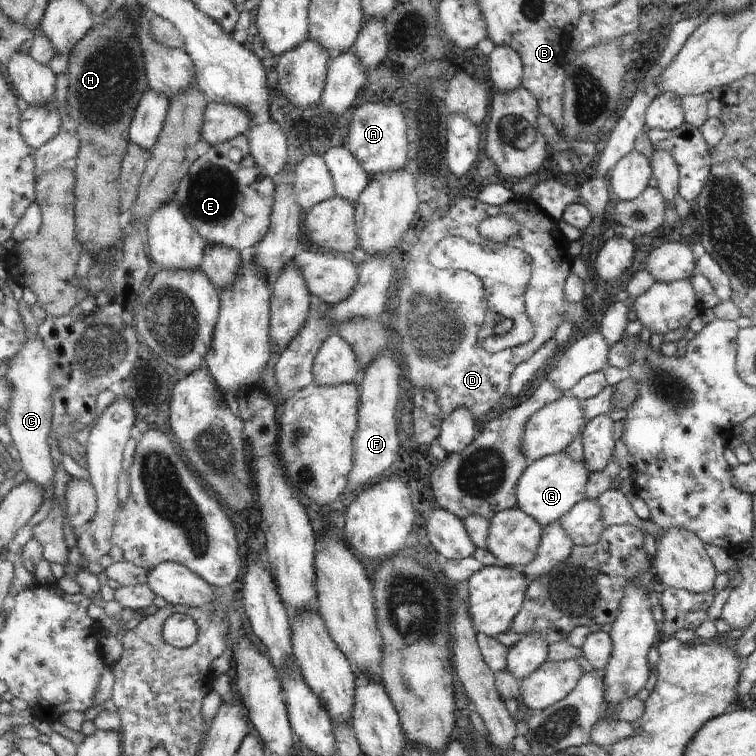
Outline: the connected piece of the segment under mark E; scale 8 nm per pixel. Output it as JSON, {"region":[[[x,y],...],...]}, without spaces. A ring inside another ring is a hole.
{"region":[[[247,135],[210,147],[191,166],[176,194],[183,212],[208,244],[227,246],[245,255],[270,232],[275,196],[276,184],[257,166]]]}

